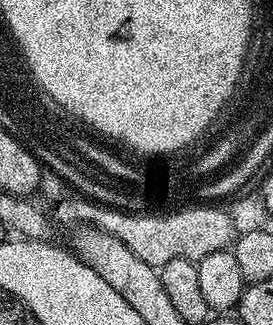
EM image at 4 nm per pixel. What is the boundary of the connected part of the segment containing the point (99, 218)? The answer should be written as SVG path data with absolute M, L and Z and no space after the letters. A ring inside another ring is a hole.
M57 175L41 176L36 185L34 200L37 207L48 216L48 220L71 227L91 227L101 233L109 233L142 259L142 263L159 267L170 263L170 259L190 259L198 262L206 255L219 249L227 249L233 244L237 231L229 210L212 203L196 203L193 209L176 207L173 213L148 211L152 213L128 213L124 209L114 209L107 205L97 205L95 201L76 192L63 178Z

